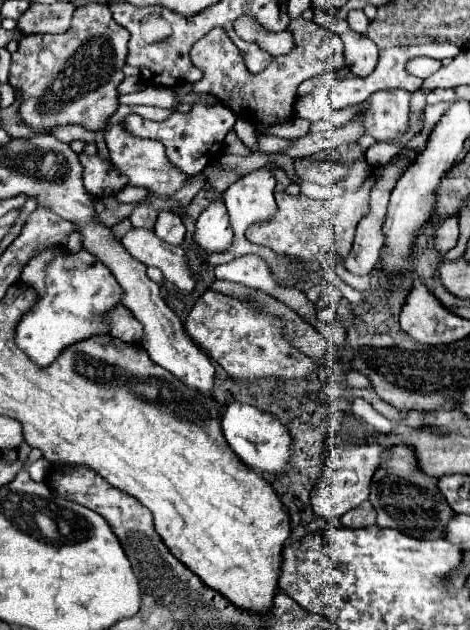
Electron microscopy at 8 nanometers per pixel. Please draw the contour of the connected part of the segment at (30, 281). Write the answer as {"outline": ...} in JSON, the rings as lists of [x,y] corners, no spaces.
{"outline":[[[60,246],[56,248],[48,248],[46,252],[34,256],[22,270],[20,280],[28,286],[34,286],[40,294],[38,304],[32,310],[32,318],[22,318],[18,328],[16,328],[16,342],[18,346],[38,364],[38,366],[48,366],[50,362],[54,362],[54,358],[60,354],[60,350],[64,350],[66,346],[80,342],[82,338],[90,338],[94,334],[104,334],[108,332],[108,328],[102,322],[102,314],[106,310],[110,310],[114,304],[120,302],[122,290],[118,286],[118,282],[114,282],[114,276],[110,274],[110,270],[106,266],[102,266],[90,252],[82,250],[78,254],[66,254],[62,252]]]}

